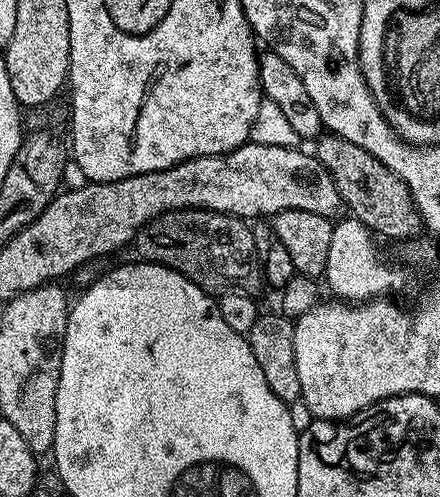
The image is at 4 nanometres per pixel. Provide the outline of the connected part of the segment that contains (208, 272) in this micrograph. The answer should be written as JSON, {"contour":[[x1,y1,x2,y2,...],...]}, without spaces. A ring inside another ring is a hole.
{"contour":[[179,208,173,212,163,212,137,232,135,248,141,261,166,266,172,273,182,274,194,282,197,289,208,294,219,294,229,286,236,290,256,290,252,288,262,284,262,261,256,256,254,234,239,216,212,212,208,208]]}

